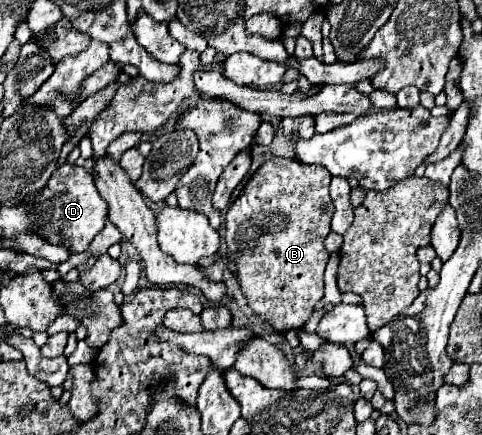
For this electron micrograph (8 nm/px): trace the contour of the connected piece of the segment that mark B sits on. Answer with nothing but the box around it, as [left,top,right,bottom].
[226,157,334,331]

